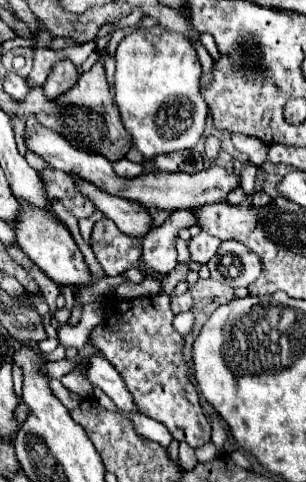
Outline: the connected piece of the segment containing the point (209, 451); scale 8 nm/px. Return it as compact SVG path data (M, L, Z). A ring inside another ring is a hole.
M210 441L195 450L198 462L207 462L217 457L217 449Z

